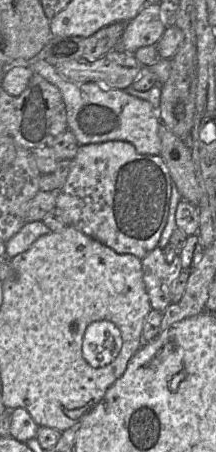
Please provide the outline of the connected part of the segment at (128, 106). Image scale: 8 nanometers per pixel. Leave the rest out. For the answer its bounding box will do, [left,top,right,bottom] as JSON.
[27,57,161,155]

